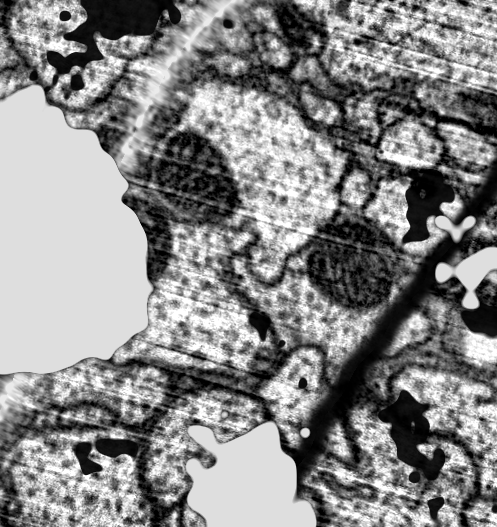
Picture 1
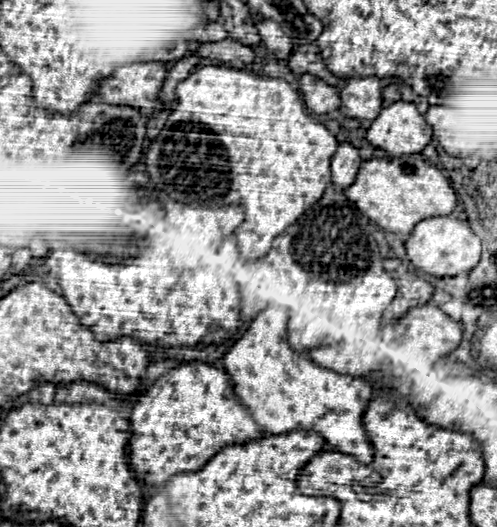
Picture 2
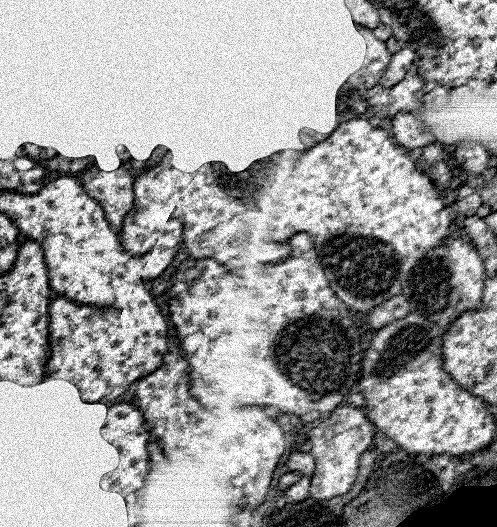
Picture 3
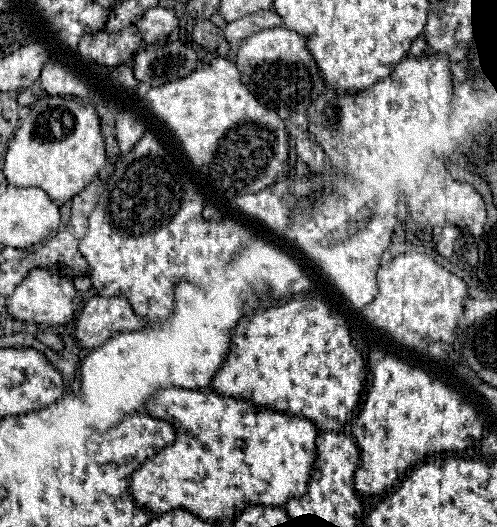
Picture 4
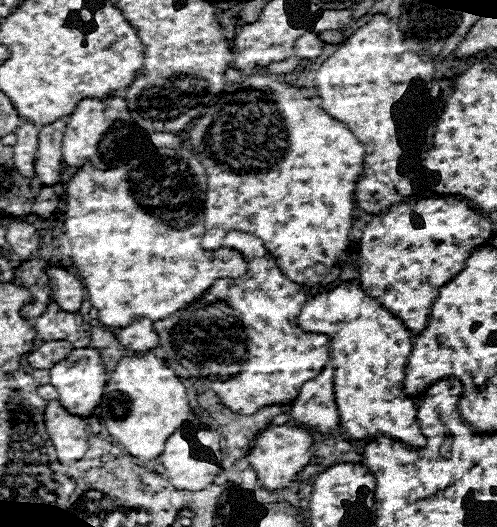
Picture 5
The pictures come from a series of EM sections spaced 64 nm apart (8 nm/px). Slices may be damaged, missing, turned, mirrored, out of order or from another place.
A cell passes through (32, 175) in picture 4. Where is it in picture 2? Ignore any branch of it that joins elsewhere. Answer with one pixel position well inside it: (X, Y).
(394, 192)

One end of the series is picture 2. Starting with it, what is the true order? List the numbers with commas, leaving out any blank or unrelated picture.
2, 1, 5, 3, 4

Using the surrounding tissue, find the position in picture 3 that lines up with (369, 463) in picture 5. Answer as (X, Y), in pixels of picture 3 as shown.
(39, 166)

